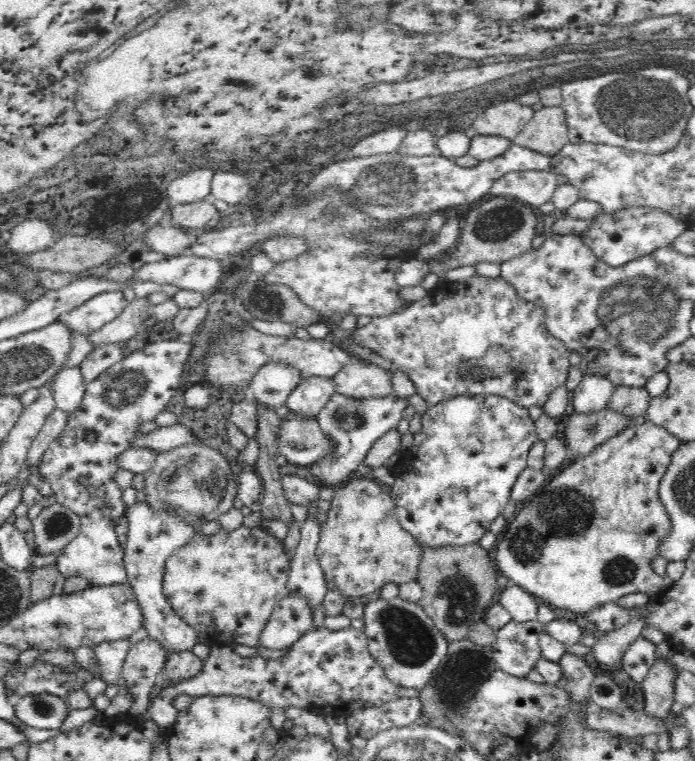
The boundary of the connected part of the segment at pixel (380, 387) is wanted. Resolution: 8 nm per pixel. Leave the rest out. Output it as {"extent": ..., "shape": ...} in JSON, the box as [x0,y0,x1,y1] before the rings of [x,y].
{"extent":[333,359,393,398],"shape":[[[354,359],[333,377],[335,392],[356,398],[384,397],[393,393],[391,374],[378,366]]]}

